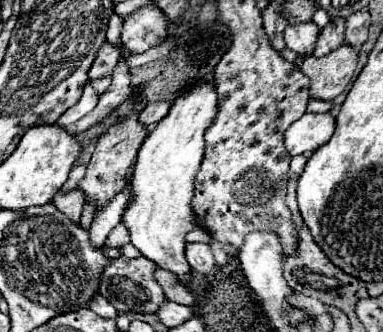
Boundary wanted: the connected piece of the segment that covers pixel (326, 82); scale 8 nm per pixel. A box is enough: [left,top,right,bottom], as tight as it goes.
[301,45,357,101]

